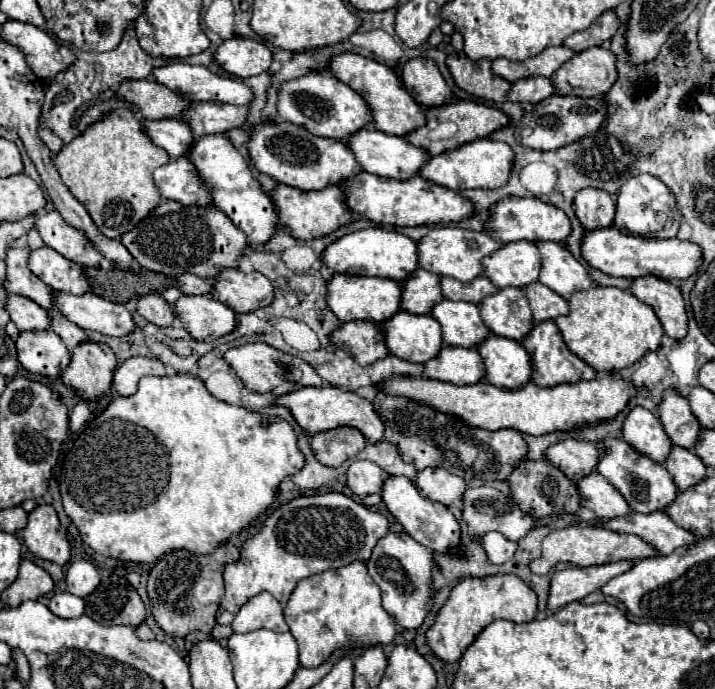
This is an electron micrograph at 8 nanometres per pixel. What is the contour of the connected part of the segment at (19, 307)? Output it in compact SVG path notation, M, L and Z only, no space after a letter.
M13 293L7 295L5 309L11 315L11 321L17 325L19 331L49 329L47 311L27 297L19 297L19 295L13 295Z

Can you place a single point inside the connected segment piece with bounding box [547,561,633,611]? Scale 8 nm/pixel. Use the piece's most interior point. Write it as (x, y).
(572, 584)

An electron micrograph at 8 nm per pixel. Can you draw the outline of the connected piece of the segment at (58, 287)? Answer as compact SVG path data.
M51 247L35 249L29 257L29 269L55 291L67 291L75 295L93 293L87 277L83 275L83 267L65 259Z

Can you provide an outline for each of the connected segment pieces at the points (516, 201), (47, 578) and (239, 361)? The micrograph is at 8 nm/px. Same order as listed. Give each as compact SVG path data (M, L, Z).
M509 197L499 201L491 209L491 219L485 225L485 231L501 243L511 243L511 241L555 241L563 243L571 235L571 221L569 217L557 209L555 205L543 203L537 197Z
M21 561L19 577L15 579L13 585L9 585L1 593L1 601L7 607L17 607L23 601L37 599L37 597L49 593L51 589L53 589L53 579L45 569L41 569L33 561Z
M265 343L235 347L235 349L229 349L223 357L235 369L235 373L243 381L243 385L251 391L269 391L273 395L283 395L289 391L297 391L301 387L311 387L311 385L321 387L323 385L323 379L315 373L315 369L309 363L305 363L299 357L281 353Z

